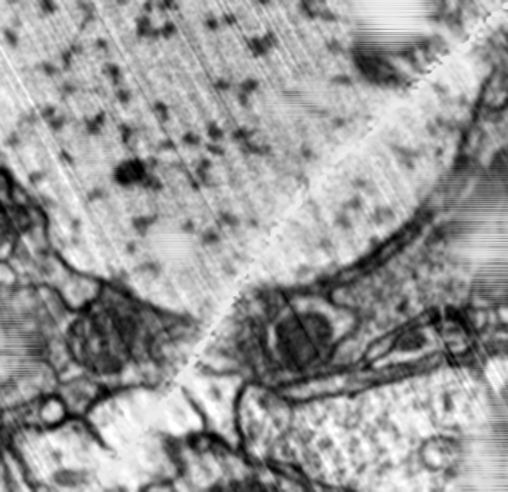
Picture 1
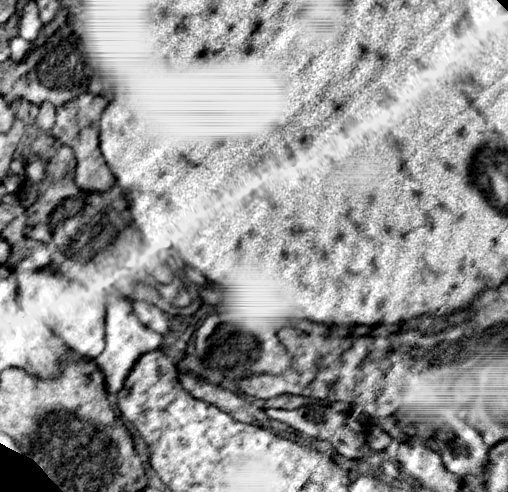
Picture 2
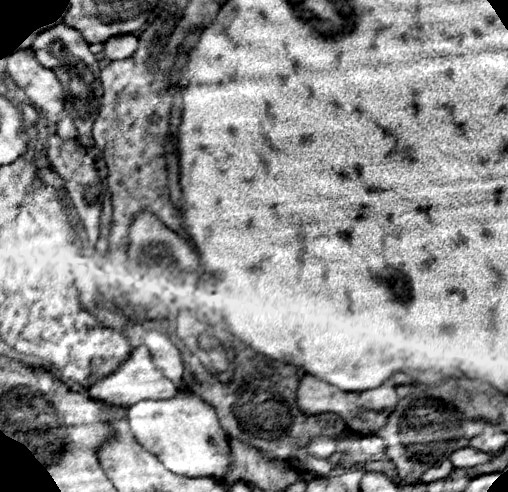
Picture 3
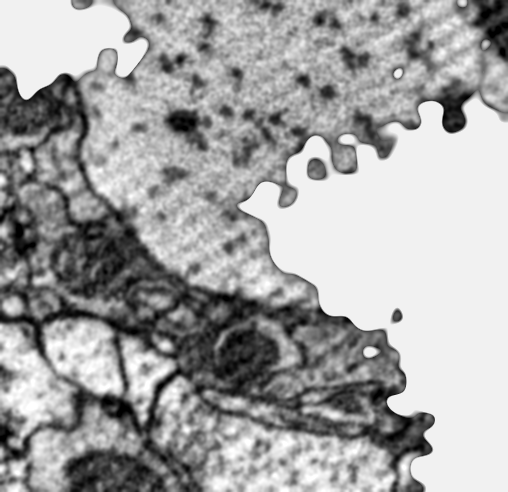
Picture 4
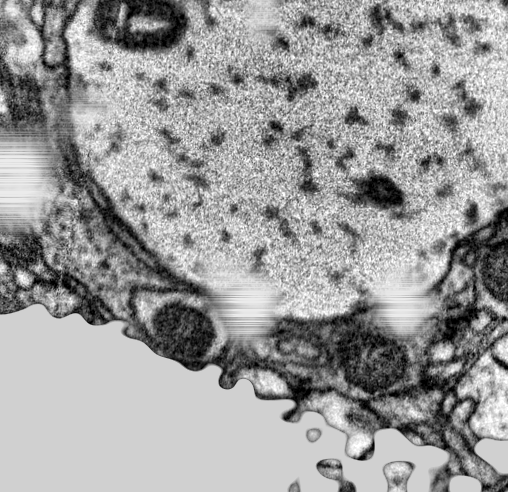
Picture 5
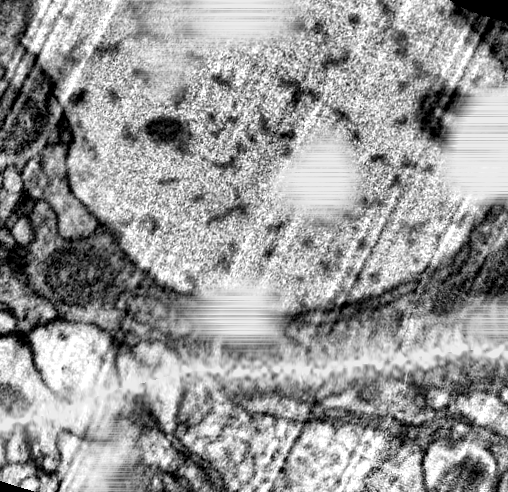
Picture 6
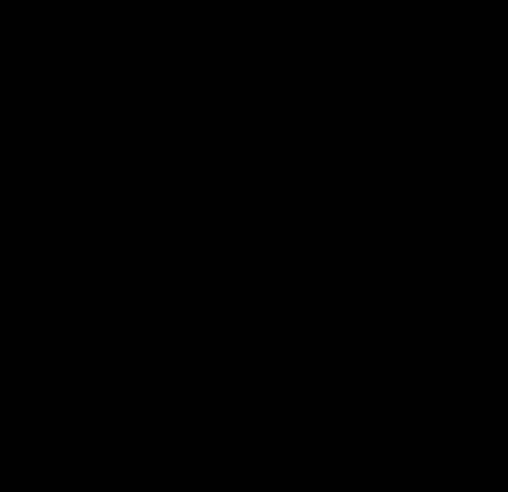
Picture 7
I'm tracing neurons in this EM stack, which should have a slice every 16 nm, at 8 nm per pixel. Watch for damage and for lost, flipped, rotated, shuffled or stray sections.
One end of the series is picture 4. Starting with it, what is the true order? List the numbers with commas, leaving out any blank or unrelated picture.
4, 1, 2, 6, 3, 5

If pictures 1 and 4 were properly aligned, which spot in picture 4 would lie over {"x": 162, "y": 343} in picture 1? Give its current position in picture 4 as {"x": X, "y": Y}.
{"x": 139, "y": 289}

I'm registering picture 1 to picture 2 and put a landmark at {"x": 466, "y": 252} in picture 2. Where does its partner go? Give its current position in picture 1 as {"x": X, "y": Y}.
{"x": 426, "y": 116}

